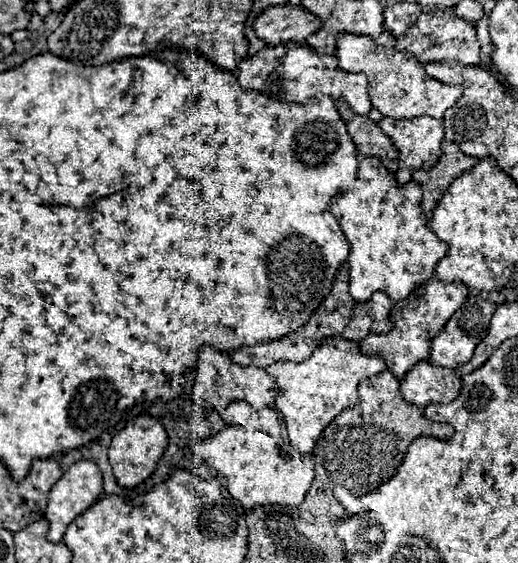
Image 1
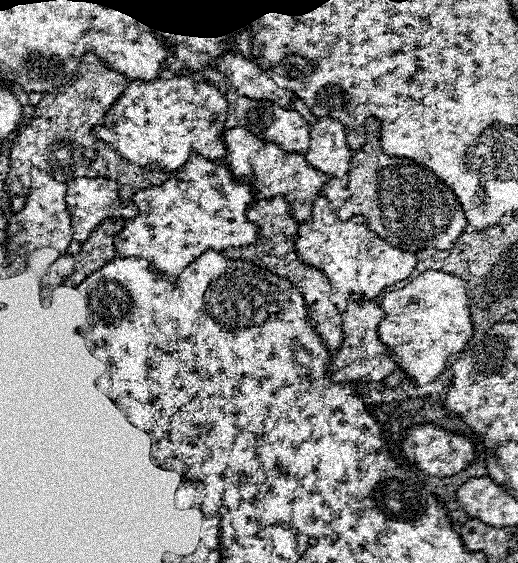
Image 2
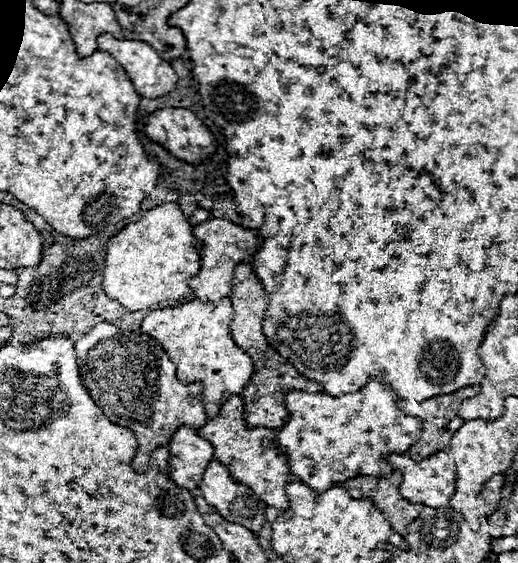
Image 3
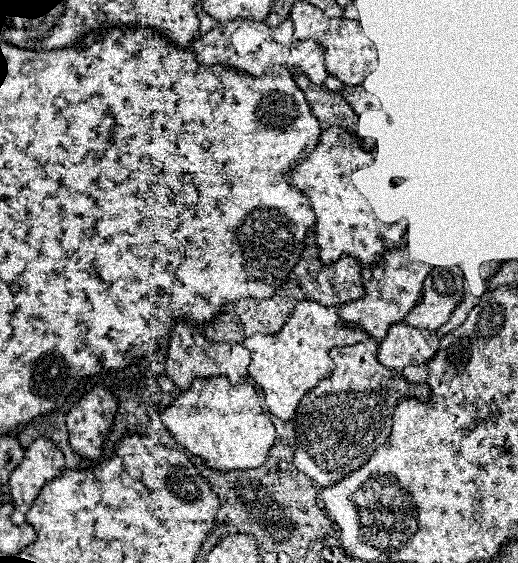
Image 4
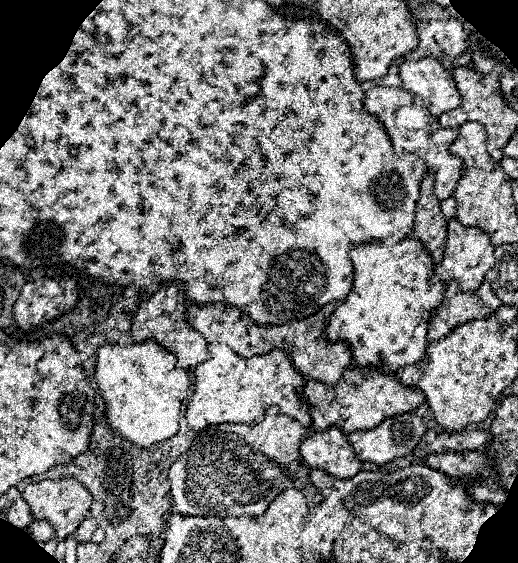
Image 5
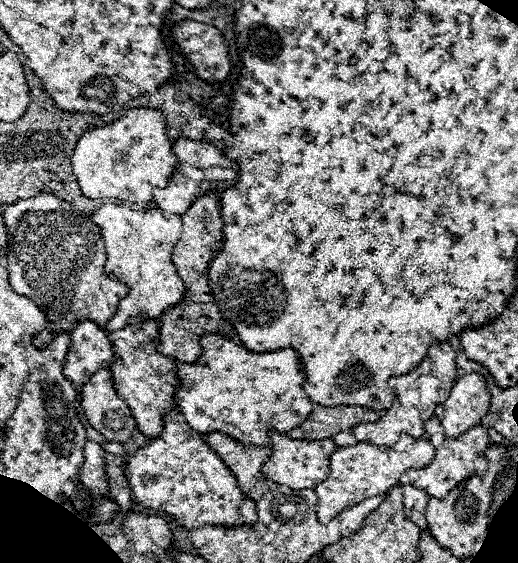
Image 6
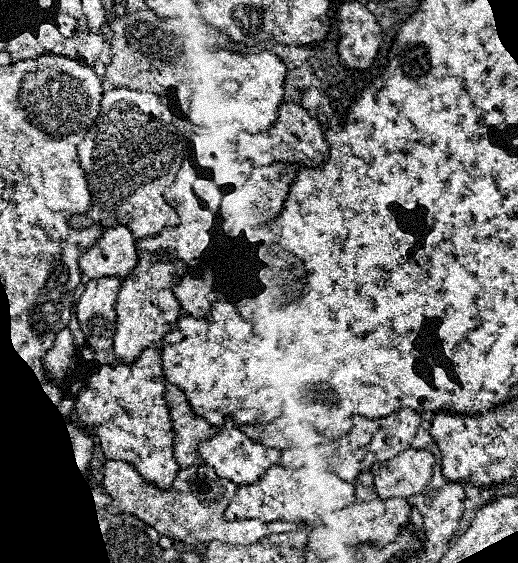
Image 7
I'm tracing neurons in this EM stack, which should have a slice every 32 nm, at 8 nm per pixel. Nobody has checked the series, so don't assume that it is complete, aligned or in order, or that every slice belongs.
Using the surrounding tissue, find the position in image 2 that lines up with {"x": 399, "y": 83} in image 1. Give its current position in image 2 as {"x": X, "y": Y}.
{"x": 40, "y": 232}

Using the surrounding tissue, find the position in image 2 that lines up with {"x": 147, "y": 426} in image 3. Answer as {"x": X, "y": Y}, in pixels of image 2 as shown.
{"x": 375, "y": 164}

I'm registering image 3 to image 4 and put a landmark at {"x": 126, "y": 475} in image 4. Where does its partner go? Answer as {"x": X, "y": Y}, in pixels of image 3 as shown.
{"x": 124, "y": 156}

